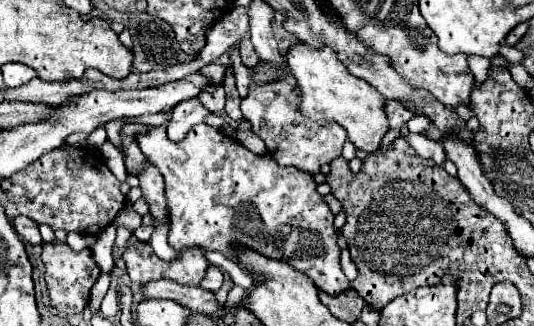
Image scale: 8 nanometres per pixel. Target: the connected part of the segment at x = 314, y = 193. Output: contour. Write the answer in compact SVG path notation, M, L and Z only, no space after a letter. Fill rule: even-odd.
M207 123L195 125L187 133L187 137L177 143L167 139L166 126L151 127L147 135L137 135L137 139L141 151L165 177L165 193L171 219L171 247L185 249L197 245L231 257L233 245L241 243L247 247L255 247L255 251L263 253L265 257L287 261L295 269L303 271L317 285L317 289L329 295L337 295L351 287L339 263L341 249L337 245L333 213L325 203L323 195L317 191L313 175L307 175L305 171L299 171L295 167L279 167L275 159L271 159L271 155L251 153L239 141L231 139L219 129L209 127Z

